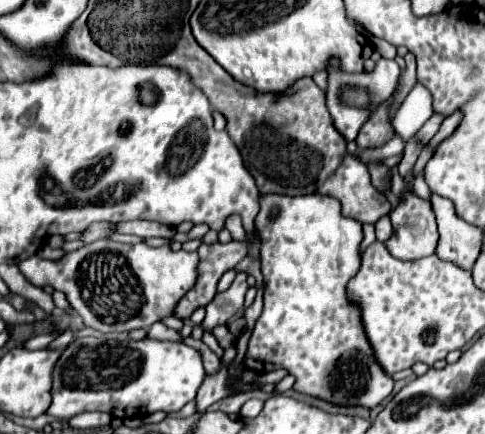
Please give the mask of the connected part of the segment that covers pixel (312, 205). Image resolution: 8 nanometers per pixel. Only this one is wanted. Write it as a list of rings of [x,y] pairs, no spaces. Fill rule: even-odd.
[[[320,193],[286,197],[286,195],[260,195],[260,213],[256,217],[260,231],[260,265],[266,281],[264,309],[258,317],[248,349],[244,355],[244,367],[256,373],[268,373],[274,369],[286,369],[294,379],[294,391],[310,397],[324,399],[340,407],[366,407],[374,409],[394,389],[394,379],[382,371],[382,365],[374,359],[374,349],[366,339],[362,327],[362,307],[348,295],[348,281],[360,267],[360,243],[362,223],[344,217],[340,203]],[[278,209],[278,215],[272,211]]]

